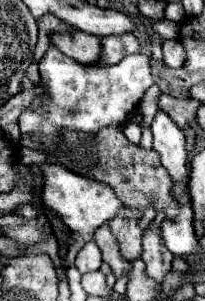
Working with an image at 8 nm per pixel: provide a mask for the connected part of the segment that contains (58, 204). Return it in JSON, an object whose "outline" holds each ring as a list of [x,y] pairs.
{"outline":[[[43,163],[39,167],[41,167],[43,177],[45,177],[45,187],[43,187],[43,195],[41,195],[43,201],[45,201],[45,205],[49,209],[53,209],[65,221],[65,225],[71,231],[79,233],[79,237],[81,237],[79,245],[71,247],[71,251],[67,253],[67,265],[73,265],[75,255],[81,249],[81,245],[87,243],[93,237],[93,233],[95,233],[95,229],[99,225],[111,221],[119,213],[119,209],[123,207],[123,203],[115,197],[113,189],[109,189],[109,185],[103,185],[103,183],[97,183],[97,181],[79,177],[79,175],[67,171],[65,167],[55,167],[51,163]]]}

